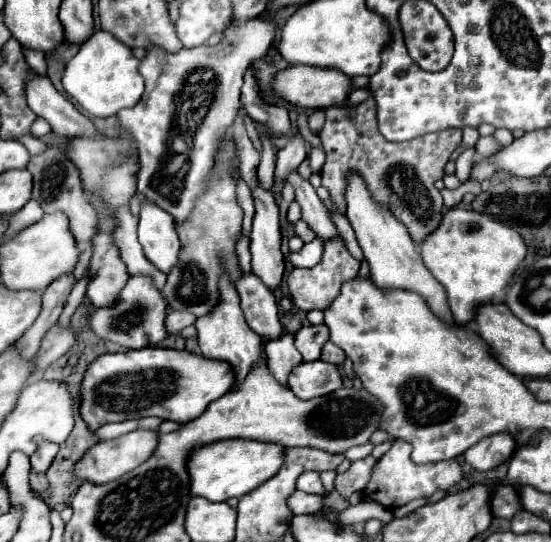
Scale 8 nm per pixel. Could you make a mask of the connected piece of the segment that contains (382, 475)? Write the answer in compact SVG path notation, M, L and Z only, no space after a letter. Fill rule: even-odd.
M394 440L392 448L376 462L372 478L364 488L364 496L382 504L384 508L398 508L416 498L428 498L434 492L450 490L462 480L462 468L456 460L432 462L432 464L414 464L410 458L410 444L404 440ZM460 474L460 476L458 476Z

